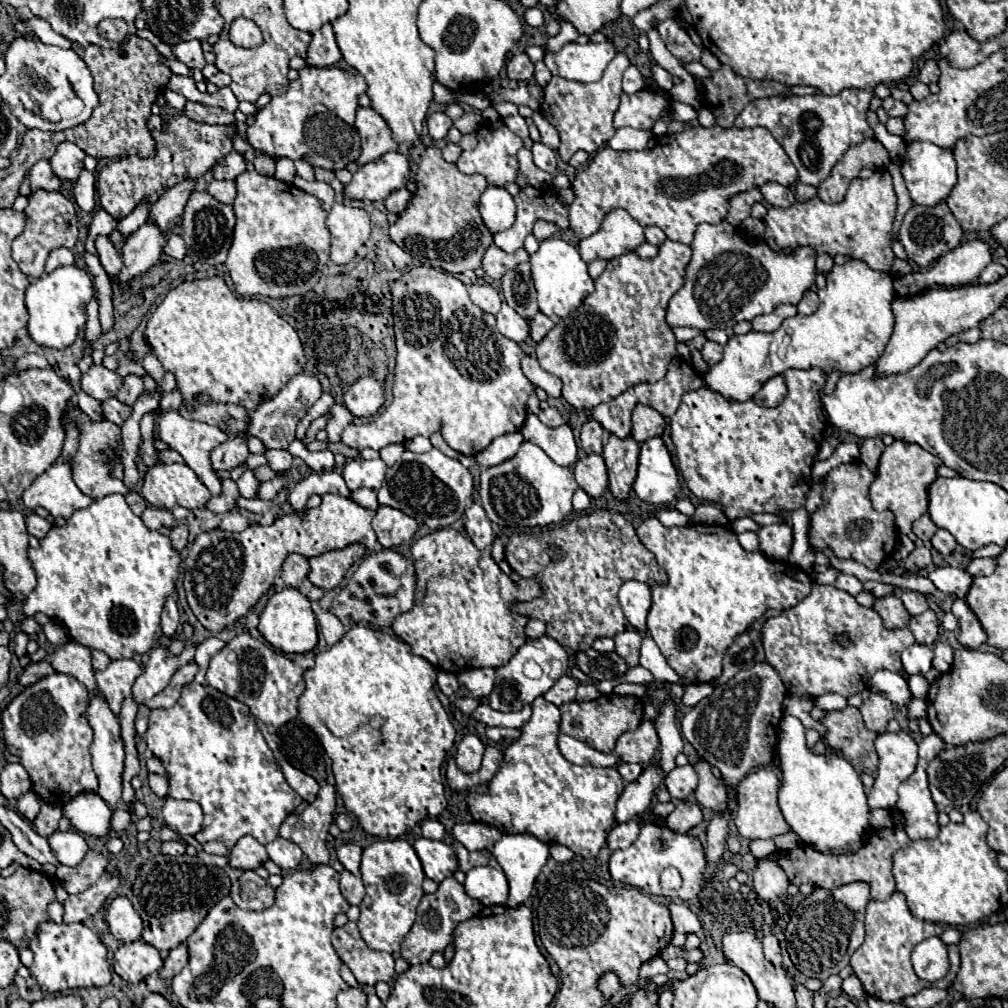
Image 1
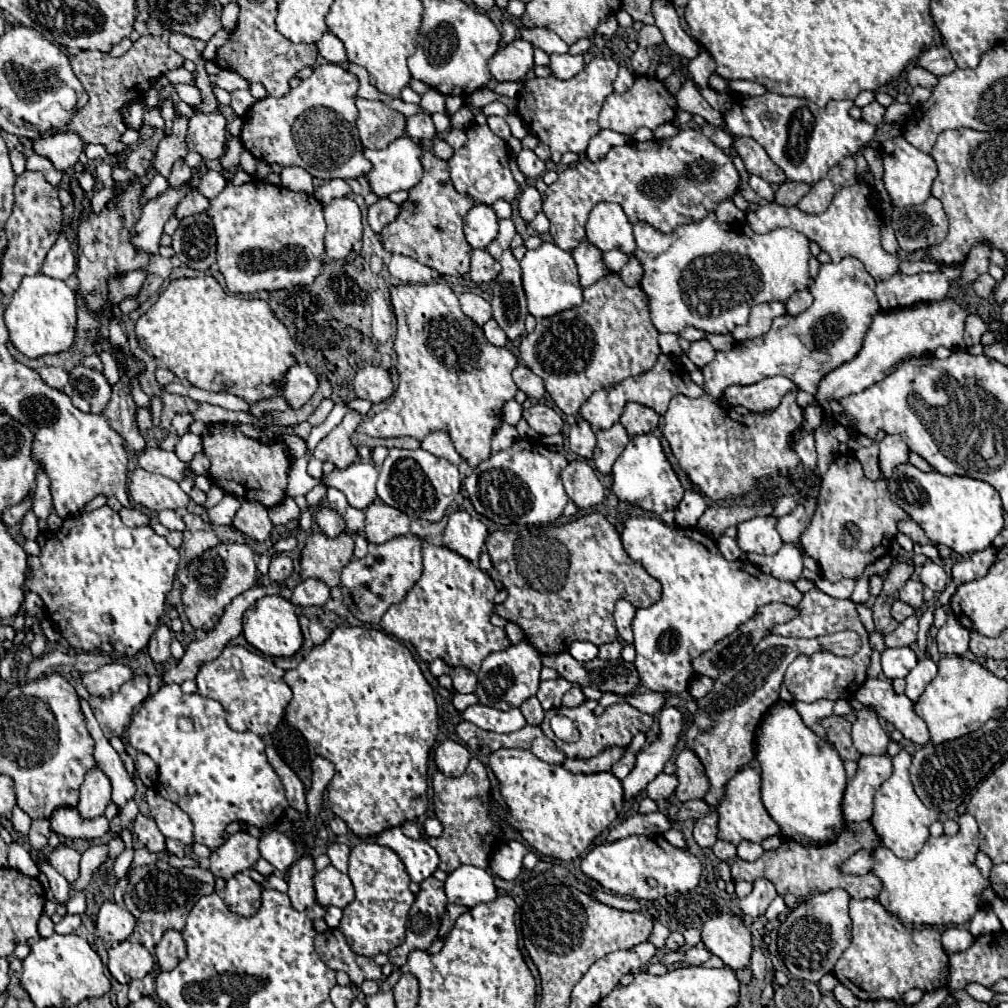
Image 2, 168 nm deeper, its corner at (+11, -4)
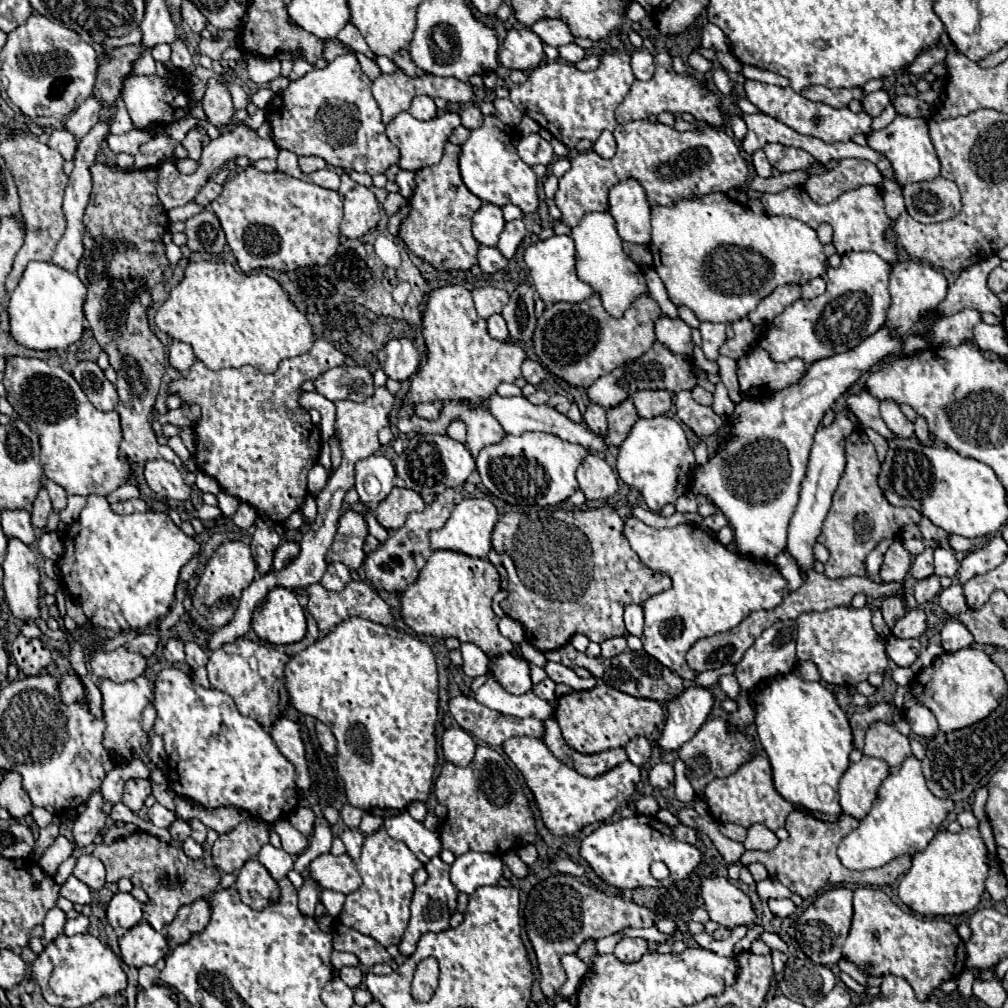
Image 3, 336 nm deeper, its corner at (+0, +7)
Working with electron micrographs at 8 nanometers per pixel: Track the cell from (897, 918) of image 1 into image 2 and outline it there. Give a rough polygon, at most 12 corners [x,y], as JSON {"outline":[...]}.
{"outline":[[851,899],[833,975],[859,999],[949,981],[941,935]]}

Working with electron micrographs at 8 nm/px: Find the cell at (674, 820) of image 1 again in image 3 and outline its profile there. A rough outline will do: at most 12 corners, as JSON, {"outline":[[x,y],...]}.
{"outline":[[754,756],[704,790],[710,814],[744,828],[784,826],[794,810]]}

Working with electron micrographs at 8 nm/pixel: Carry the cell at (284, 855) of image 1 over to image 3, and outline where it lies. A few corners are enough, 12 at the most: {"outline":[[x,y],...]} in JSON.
{"outline":[[288,820],[272,824],[282,848],[298,856],[308,846],[306,836]]}

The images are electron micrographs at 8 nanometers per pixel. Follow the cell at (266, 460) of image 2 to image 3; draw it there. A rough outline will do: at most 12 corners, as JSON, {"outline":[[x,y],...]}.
{"outline":[[326,340],[168,392],[202,408],[194,458],[284,522],[308,494],[320,430],[300,384],[344,364]]}

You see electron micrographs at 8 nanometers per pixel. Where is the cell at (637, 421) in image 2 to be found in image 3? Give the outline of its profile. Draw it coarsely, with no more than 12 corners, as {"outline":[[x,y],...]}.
{"outline":[[640,390],[632,396],[642,418],[662,416],[672,406],[666,390]]}

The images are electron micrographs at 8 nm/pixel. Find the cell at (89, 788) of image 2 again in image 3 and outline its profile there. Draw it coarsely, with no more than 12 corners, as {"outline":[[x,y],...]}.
{"outline":[[98,788],[86,810],[74,820],[76,846],[92,844],[104,830],[108,814]]}

